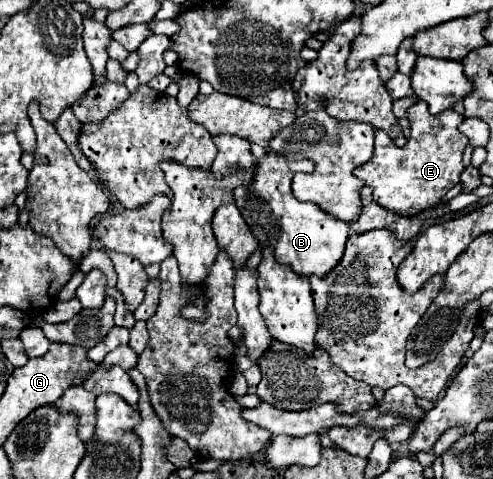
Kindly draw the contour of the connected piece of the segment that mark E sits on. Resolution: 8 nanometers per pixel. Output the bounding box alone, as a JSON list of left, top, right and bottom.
[353,101,467,217]

